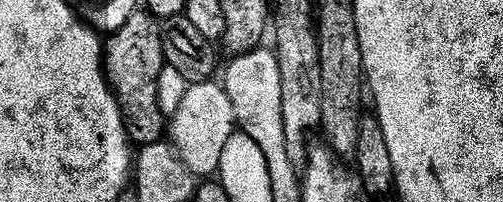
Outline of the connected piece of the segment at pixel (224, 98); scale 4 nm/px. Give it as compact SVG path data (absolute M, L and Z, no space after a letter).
M209 78L200 83L189 84L168 122L171 141L175 145L182 145L180 157L183 164L198 178L209 177L219 169L222 148L236 128L229 95L219 81L214 81Z

